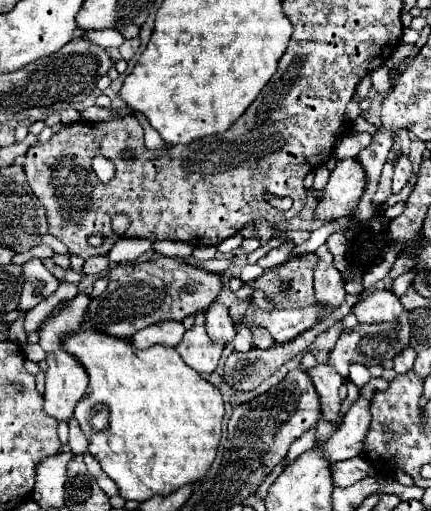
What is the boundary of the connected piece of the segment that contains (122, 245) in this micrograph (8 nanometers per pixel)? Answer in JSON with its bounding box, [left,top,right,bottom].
[107,236,153,264]

